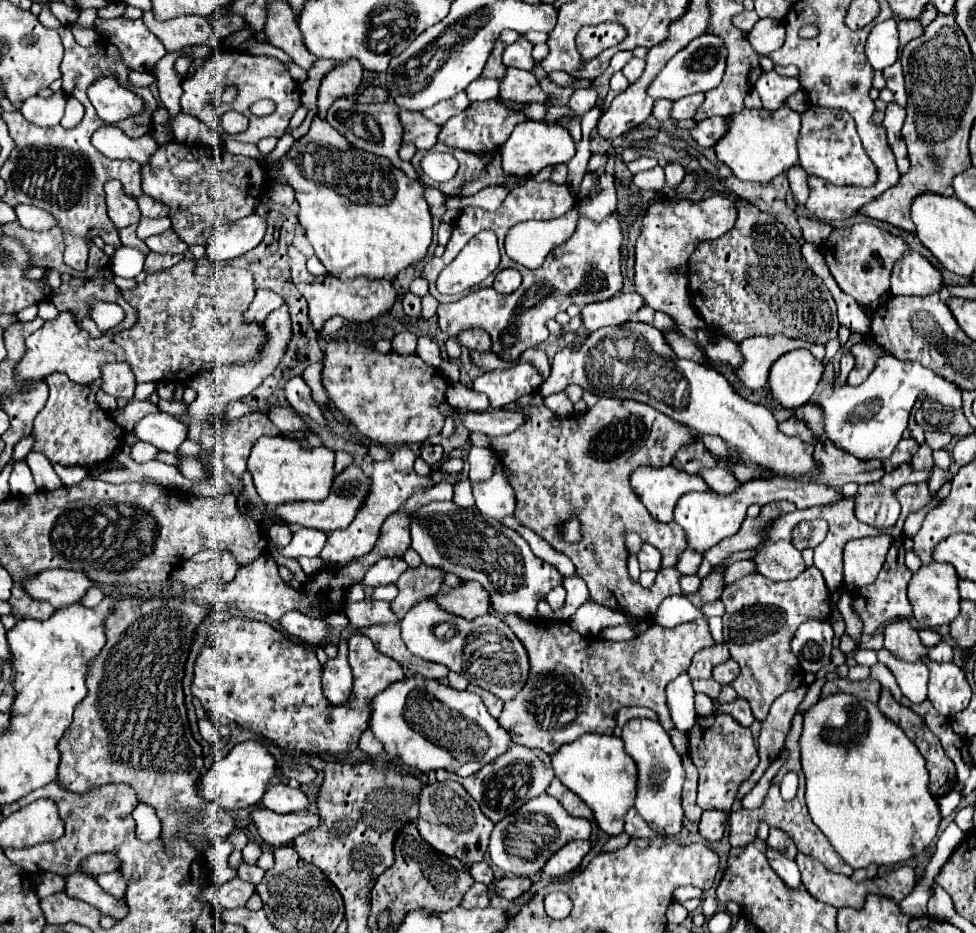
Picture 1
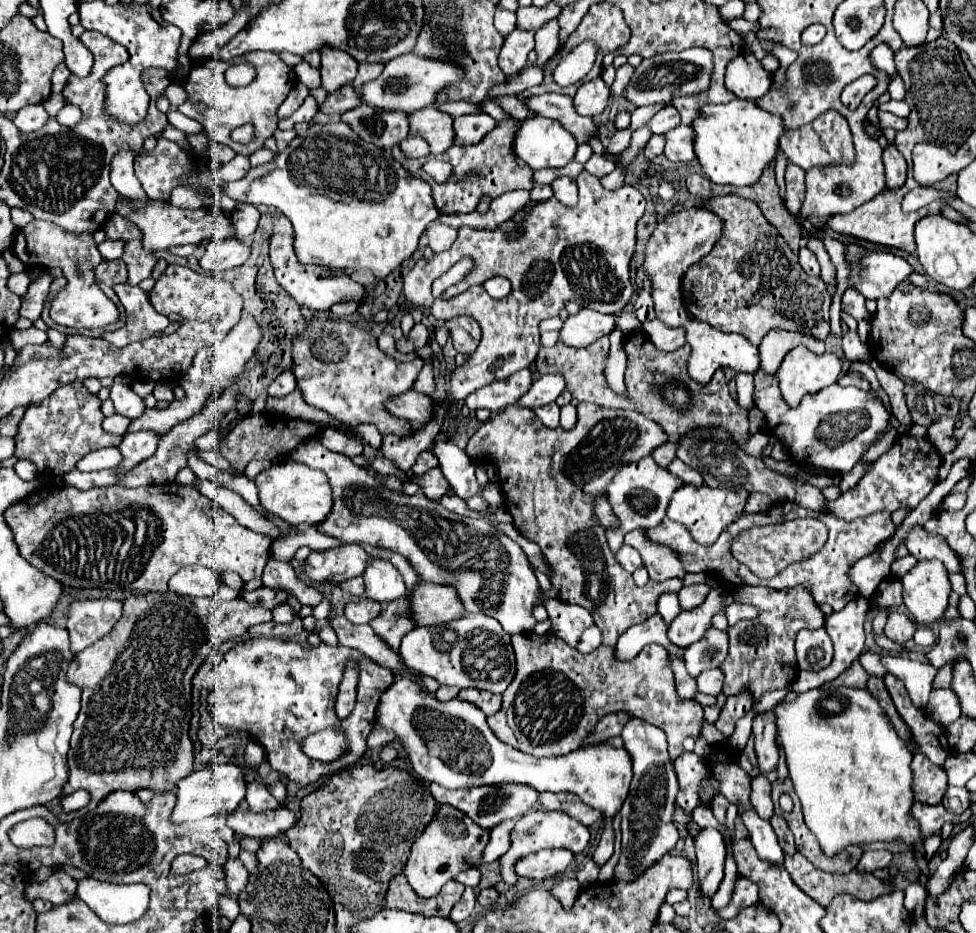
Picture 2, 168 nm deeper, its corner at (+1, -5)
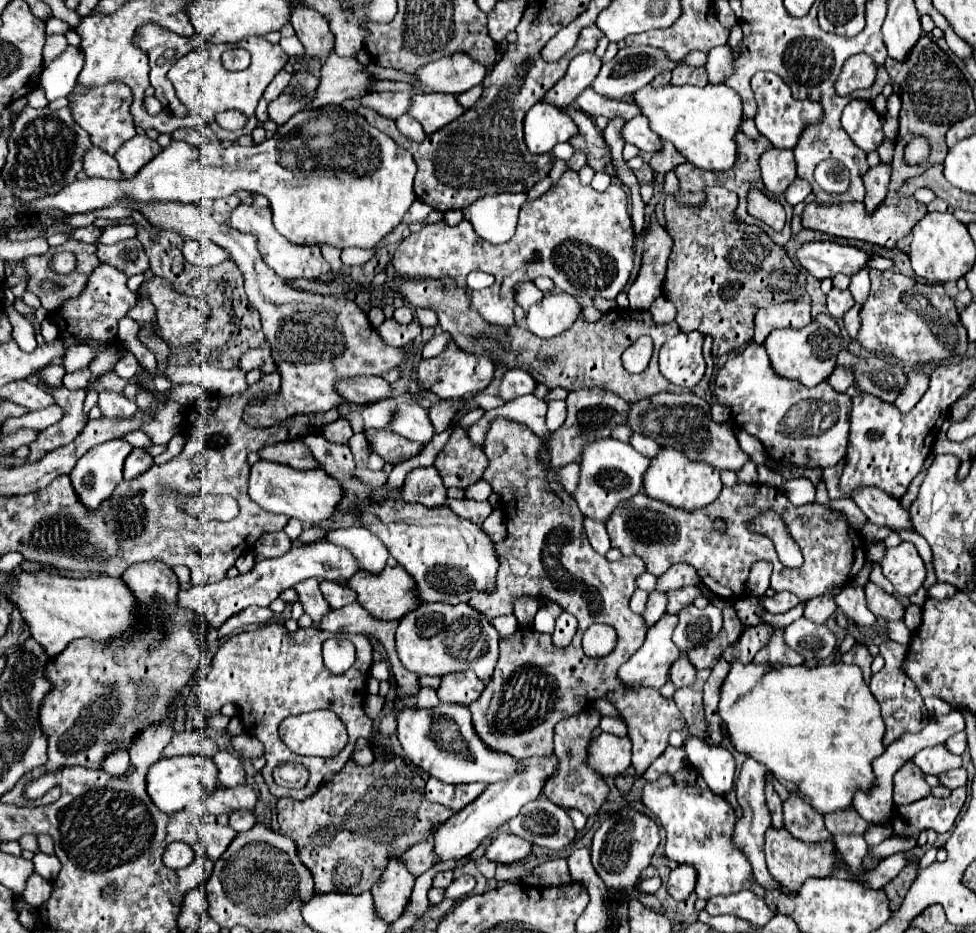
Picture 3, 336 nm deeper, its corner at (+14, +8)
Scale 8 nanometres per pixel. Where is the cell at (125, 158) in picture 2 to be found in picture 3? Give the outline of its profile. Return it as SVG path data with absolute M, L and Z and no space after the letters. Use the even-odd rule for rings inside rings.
M112 83L100 89L84 89L76 85L76 89L68 95L72 105L72 115L80 127L84 127L90 133L90 139L96 147L106 151L108 155L114 155L120 145L136 135L130 105L132 105L132 91L126 85Z

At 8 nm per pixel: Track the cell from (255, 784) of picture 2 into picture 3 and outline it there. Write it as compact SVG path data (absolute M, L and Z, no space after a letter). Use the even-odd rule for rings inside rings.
M218 751L214 757L212 757L220 769L220 785L224 787L238 787L238 785L244 785L246 783L246 771L244 771L244 765L242 765L242 759L230 755L228 751Z

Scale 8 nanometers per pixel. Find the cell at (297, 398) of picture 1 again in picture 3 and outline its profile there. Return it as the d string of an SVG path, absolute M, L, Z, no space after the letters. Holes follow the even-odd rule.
M268 347L250 349L248 353L244 353L240 359L240 367L244 371L250 371L250 369L260 369L262 373L274 373L276 371L276 363L274 363Z

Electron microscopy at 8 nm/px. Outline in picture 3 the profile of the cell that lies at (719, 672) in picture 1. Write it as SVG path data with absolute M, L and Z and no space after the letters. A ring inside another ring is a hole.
M680 657L676 665L672 665L672 675L670 681L676 687L688 687L692 681L696 681L696 667L688 661L688 657Z

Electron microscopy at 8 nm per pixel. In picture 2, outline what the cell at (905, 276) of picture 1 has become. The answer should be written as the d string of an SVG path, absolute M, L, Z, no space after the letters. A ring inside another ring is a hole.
M871 252L861 258L859 282L853 284L865 298L889 296L913 272L905 258L889 252Z

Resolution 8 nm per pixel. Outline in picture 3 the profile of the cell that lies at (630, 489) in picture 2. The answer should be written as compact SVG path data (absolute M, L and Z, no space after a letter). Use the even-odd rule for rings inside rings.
M604 439L588 445L580 459L580 487L574 495L580 511L600 523L608 523L612 513L634 495L644 491L644 473L650 467L650 459L640 455L632 445L618 439Z

